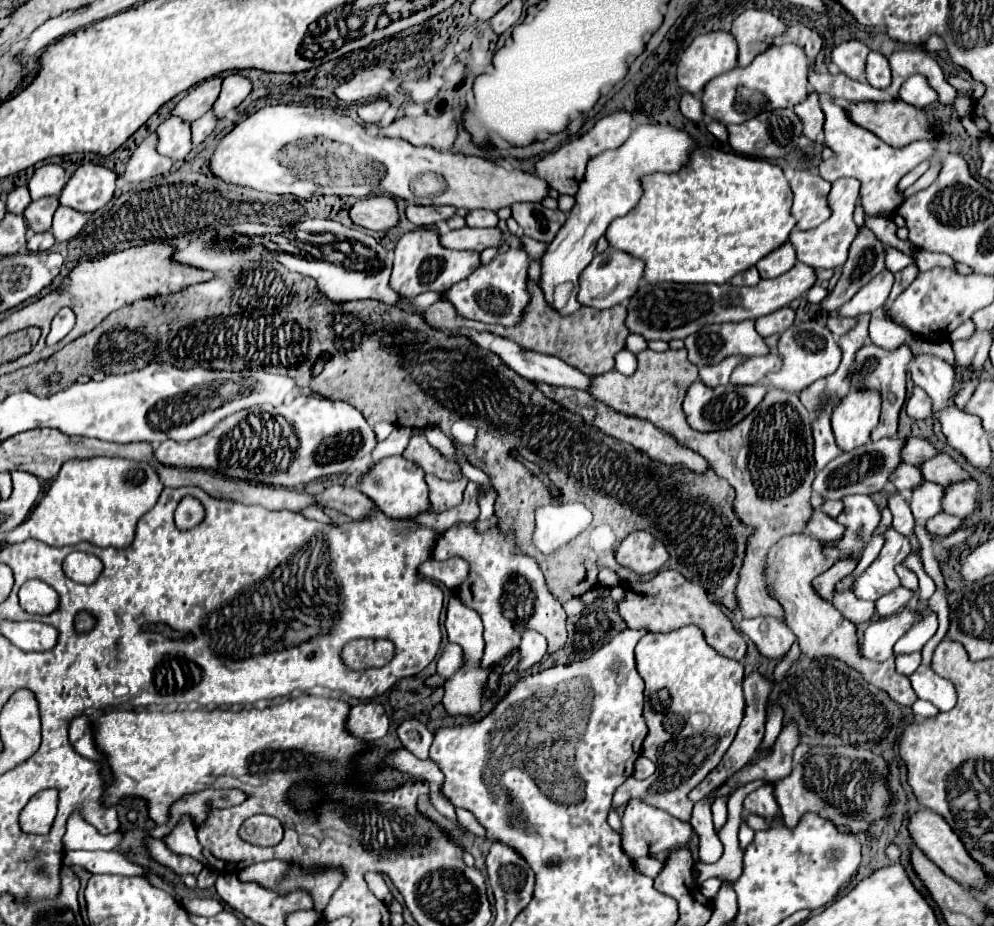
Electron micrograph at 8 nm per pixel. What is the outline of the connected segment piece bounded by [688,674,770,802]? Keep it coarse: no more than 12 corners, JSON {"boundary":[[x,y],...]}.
{"boundary":[[744,678],[746,714],[732,748],[690,794],[702,800],[746,766],[764,738],[770,682]]}

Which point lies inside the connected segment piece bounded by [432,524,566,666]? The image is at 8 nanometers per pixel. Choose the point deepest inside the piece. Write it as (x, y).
(506, 588)

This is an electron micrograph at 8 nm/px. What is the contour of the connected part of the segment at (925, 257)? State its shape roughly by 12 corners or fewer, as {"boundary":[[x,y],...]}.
{"boundary":[[918,250],[916,266],[926,272],[936,266],[956,268],[956,262],[946,254]]}

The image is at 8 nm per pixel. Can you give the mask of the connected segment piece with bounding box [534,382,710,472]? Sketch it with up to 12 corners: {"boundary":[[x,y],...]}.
{"boundary":[[534,382],[540,392],[580,414],[604,434],[652,460],[708,470],[652,422],[626,416],[578,388]]}

